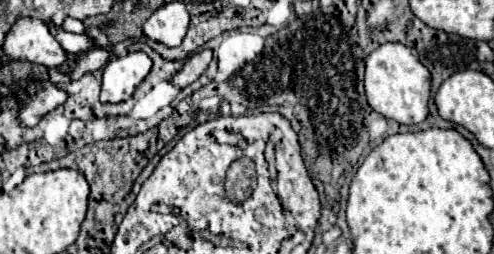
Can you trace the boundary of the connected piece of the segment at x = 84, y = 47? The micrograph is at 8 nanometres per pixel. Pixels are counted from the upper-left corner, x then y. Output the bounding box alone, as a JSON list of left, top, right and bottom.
[48,21,92,53]

